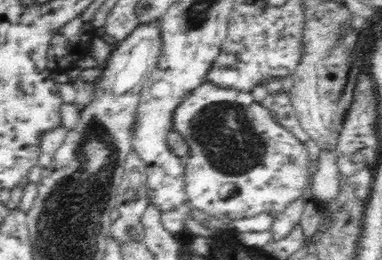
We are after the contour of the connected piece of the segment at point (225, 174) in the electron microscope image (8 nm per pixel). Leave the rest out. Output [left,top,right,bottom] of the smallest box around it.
[173,83,314,226]

